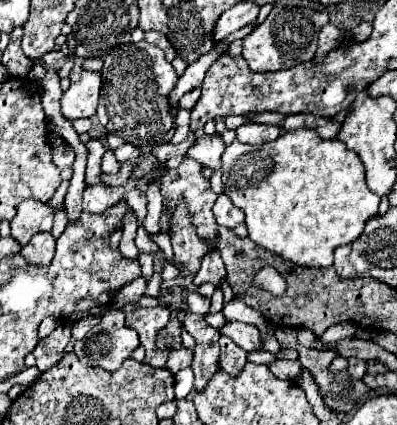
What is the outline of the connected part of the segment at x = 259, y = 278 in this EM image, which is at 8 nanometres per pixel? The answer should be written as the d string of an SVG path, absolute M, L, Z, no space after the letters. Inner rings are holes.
M271 266L261 268L255 276L253 276L253 284L261 286L261 290L267 290L273 296L281 296L285 294L285 286L287 282L281 278L281 274L277 274L277 270L273 270Z

